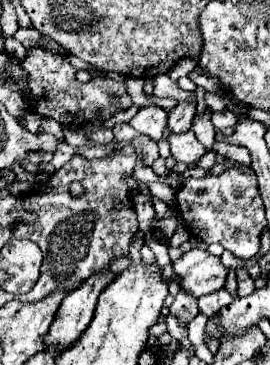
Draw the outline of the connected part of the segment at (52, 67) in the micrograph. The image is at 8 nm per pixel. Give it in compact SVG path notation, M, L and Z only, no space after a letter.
M30 48L22 68L28 70L30 94L32 94L32 110L40 116L54 118L68 126L80 126L94 118L108 118L118 110L126 110L132 106L132 100L126 92L124 82L114 82L106 78L92 78L88 84L76 80L76 68L62 56L52 54L46 48Z

